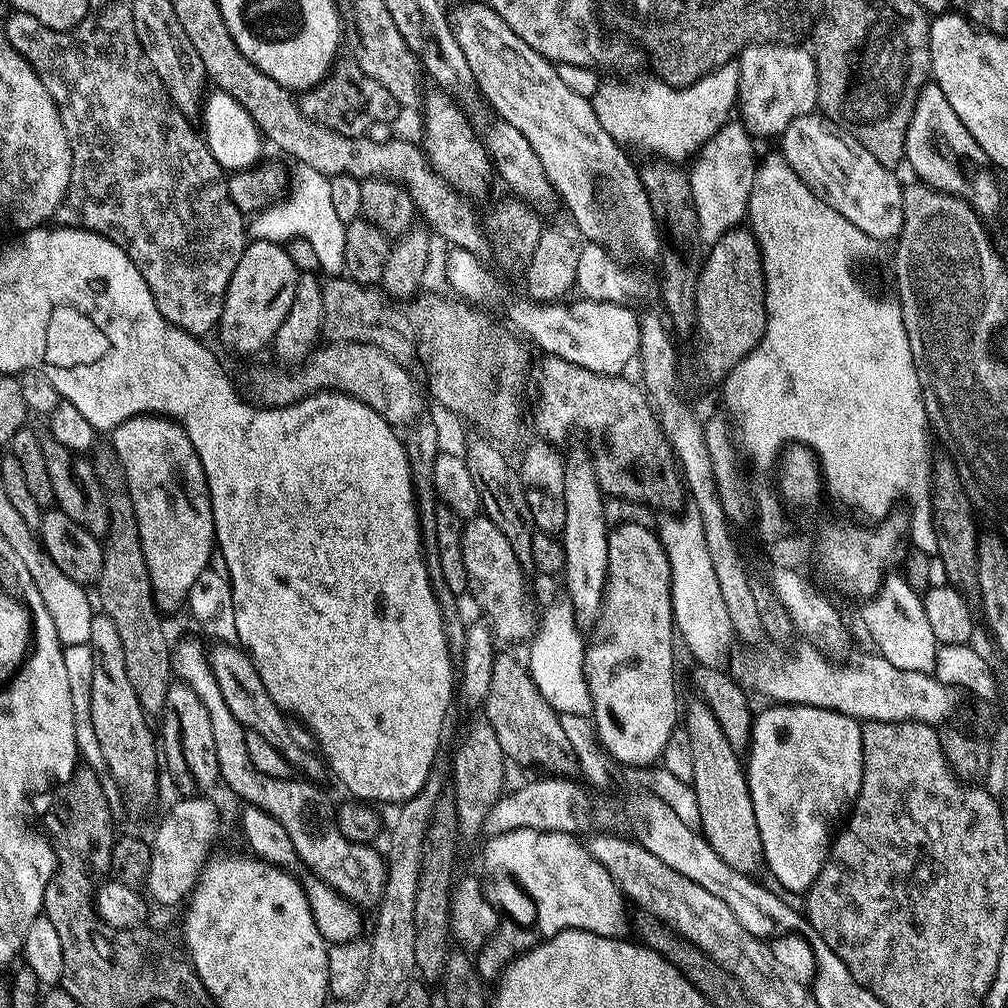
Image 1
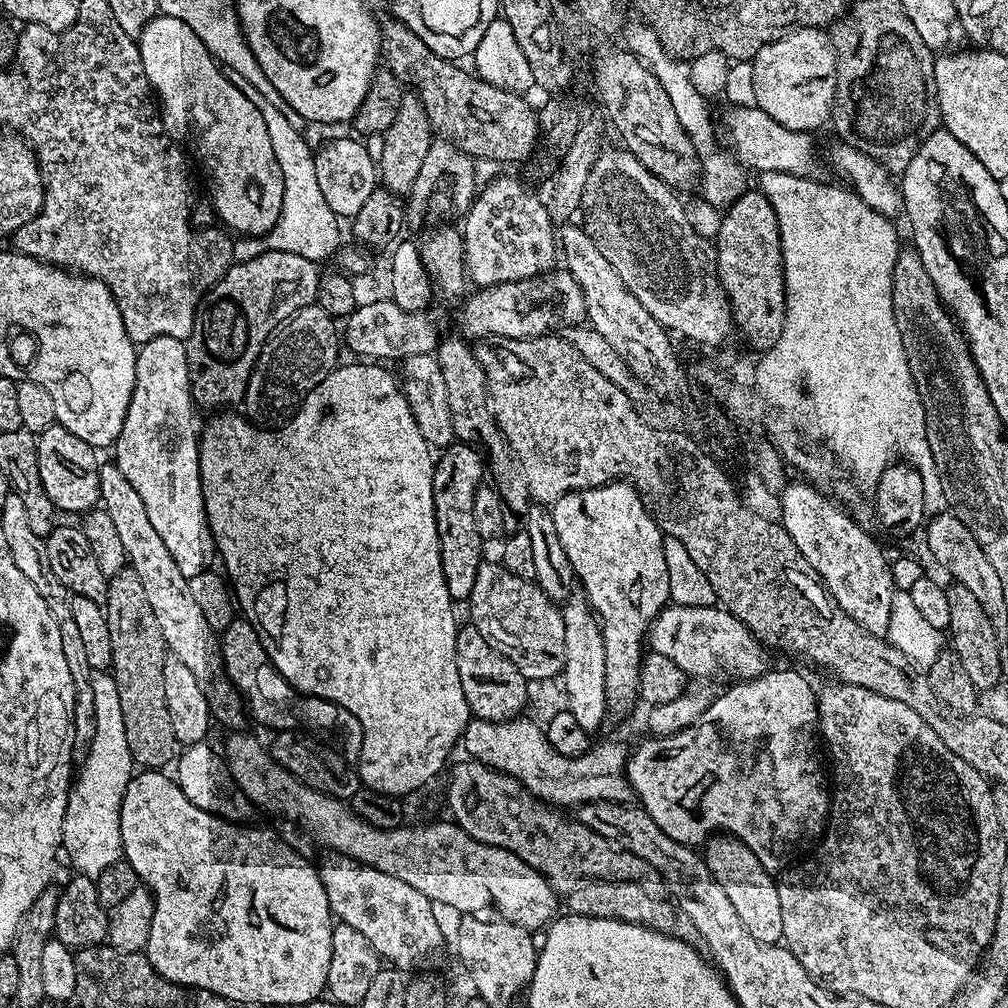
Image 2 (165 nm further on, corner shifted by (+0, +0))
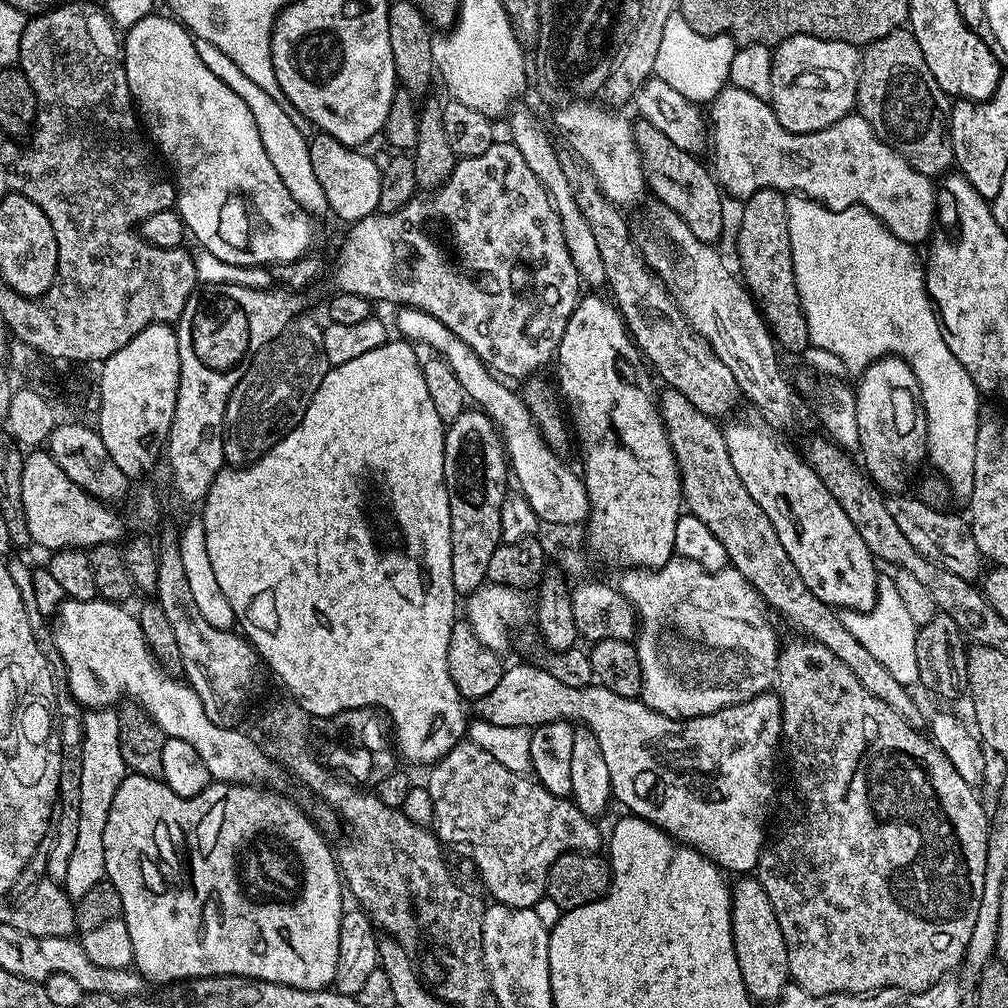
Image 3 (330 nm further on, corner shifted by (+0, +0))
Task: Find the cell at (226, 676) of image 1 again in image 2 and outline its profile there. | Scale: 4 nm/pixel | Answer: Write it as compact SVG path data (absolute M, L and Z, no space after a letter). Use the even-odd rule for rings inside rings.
M114 462L99 465L98 500L106 514L110 514L110 519L114 521L118 538L122 541L122 550L126 550L128 555L128 564L134 574L138 574L146 599L150 601L150 610L154 610L154 622L158 622L158 630L162 630L165 649L194 674L198 690L202 690L208 703L211 719L215 723L217 720L218 723L232 728L228 730L243 729L244 720L246 721L245 697L225 672L221 637L217 629L212 628L210 622L206 622L194 594L190 594L189 577L184 576L182 570L178 570L174 558L170 558L170 550L166 550L162 538L158 538L138 490L130 486L126 474L122 474L122 470L118 470Z

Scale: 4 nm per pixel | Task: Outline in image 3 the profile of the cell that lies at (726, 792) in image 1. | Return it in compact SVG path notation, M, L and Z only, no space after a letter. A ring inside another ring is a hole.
M740 878L731 885L732 890L732 933L734 934L734 954L738 958L738 970L742 970L742 982L753 1001L771 1002L777 1000L789 987L788 955L786 938L782 938L782 926L778 926L778 914L770 906L766 890L762 890L759 880Z

